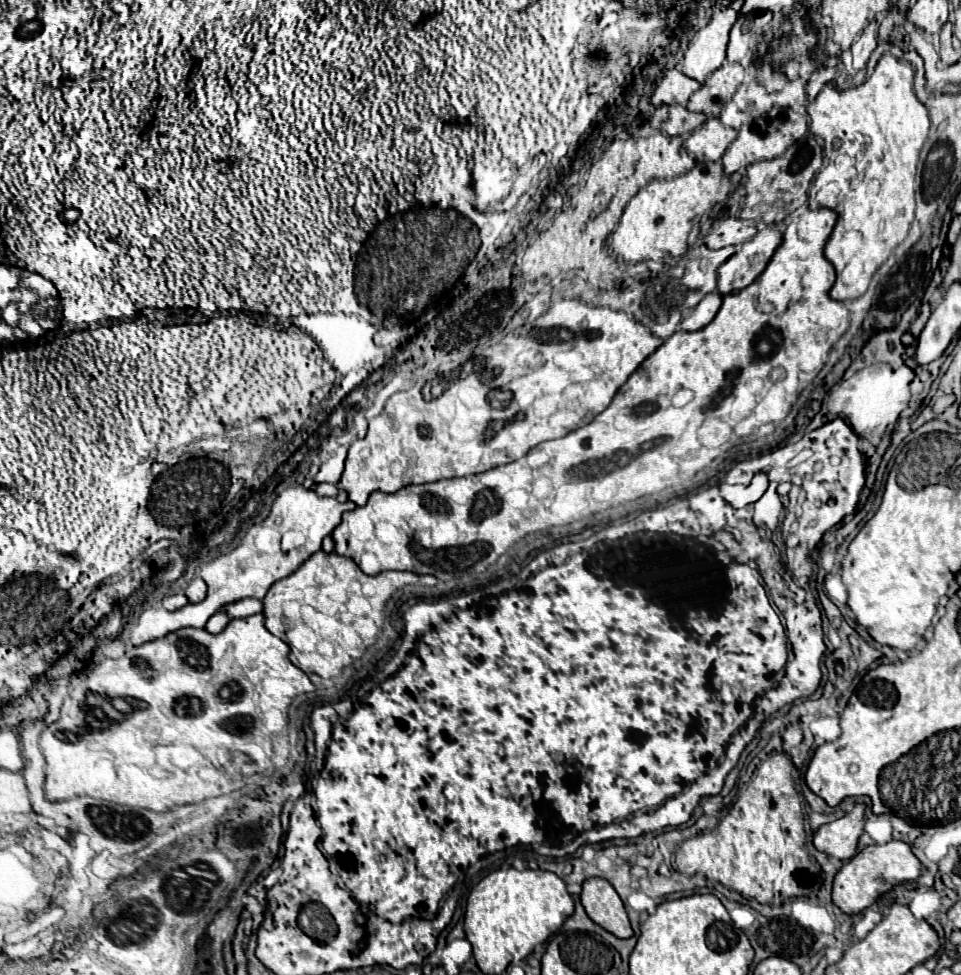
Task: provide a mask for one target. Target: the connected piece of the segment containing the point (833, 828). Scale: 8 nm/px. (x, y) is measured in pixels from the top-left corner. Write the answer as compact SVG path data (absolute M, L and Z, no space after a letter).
M856 804L856 808L842 818L828 822L820 826L814 834L814 846L816 850L838 858L838 860L850 860L856 854L858 838L864 832L864 804Z

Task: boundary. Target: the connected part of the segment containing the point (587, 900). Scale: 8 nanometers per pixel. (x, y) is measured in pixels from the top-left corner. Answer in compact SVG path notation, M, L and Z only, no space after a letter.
M590 878L584 882L584 890L580 894L582 904L588 916L600 924L604 930L618 938L630 938L634 932L630 928L630 920L626 908L614 890L614 886L604 878Z

